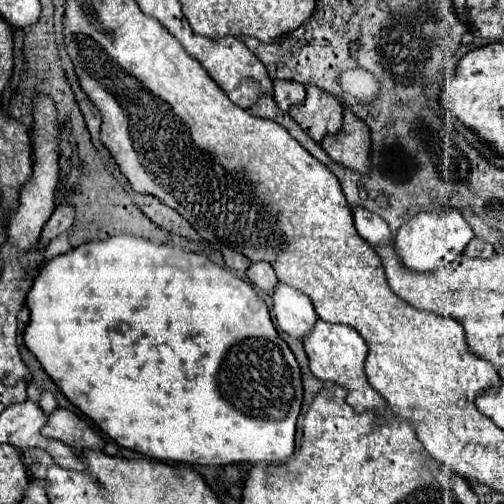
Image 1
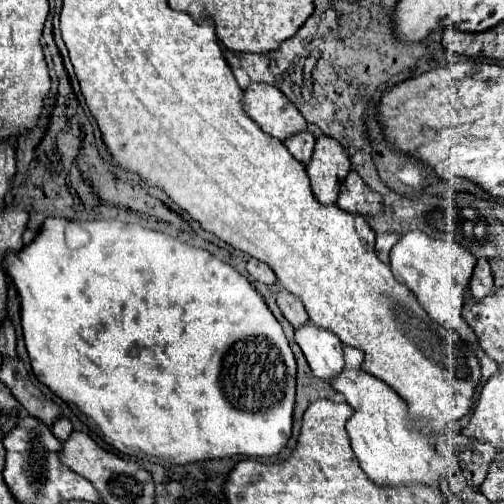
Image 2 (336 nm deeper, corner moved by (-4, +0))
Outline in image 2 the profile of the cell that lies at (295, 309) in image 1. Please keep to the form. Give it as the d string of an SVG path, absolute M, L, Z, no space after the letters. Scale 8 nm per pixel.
M306 323L296 329L296 343L302 347L306 361L318 379L332 381L344 369L342 343L334 333L324 331L314 323Z

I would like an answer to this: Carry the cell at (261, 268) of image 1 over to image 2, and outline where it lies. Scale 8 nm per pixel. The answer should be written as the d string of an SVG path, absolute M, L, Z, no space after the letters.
M280 287L280 295L278 295L278 307L282 309L284 317L294 325L294 327L302 327L308 323L308 313L304 309L304 305L290 295L284 287Z

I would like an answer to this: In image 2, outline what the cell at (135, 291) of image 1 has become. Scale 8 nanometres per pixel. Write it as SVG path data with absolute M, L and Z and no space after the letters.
M48 217L30 245L4 257L4 269L12 277L20 295L22 331L36 379L62 401L66 401L74 415L86 423L90 431L94 431L108 445L116 447L120 453L160 465L180 465L232 455L272 457L278 455L280 449L288 443L296 393L296 359L280 323L264 303L262 295L232 265L220 261L204 249L196 249L178 241L176 237L168 237L166 233L152 231L136 223L130 225L106 219L68 221Z

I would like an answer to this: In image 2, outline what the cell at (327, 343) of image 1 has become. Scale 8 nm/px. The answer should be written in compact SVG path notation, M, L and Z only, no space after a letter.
M344 347L344 371L332 379L332 387L340 391L354 409L346 429L362 469L376 485L436 485L442 477L448 477L448 465L430 443L430 431L426 427L418 433L412 429L406 401L382 379L362 371L362 359L364 353L360 349Z

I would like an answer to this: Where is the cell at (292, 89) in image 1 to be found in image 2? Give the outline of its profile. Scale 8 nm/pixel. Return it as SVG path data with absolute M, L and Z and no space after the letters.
M304 131L300 135L294 135L290 139L286 139L286 147L288 151L304 165L308 165L310 157L312 157L312 151L314 151L314 135L310 131Z

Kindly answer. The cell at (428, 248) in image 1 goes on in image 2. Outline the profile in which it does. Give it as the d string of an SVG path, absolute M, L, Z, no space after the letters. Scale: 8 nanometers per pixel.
M410 231L402 235L390 253L390 267L394 277L418 297L422 309L430 315L432 321L458 333L460 339L466 341L470 347L476 345L478 339L472 327L468 327L468 323L464 321L462 307L474 265L476 265L476 257L472 257L458 243L432 239L420 231Z

